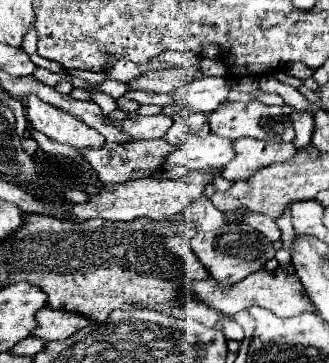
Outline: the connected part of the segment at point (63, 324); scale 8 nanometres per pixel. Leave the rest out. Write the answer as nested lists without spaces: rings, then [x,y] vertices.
[[[41,308],[37,312],[37,328],[31,336],[41,340],[65,340],[73,336],[73,332],[85,328],[87,324],[91,324],[91,320],[87,320],[85,316],[71,314],[65,310]]]

